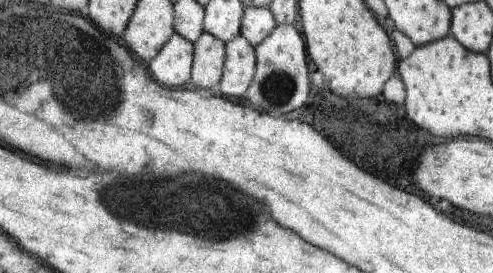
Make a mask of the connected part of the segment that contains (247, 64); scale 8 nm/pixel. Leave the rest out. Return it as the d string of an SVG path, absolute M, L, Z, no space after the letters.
M242 35L226 43L227 59L219 90L230 98L244 98L256 72L256 47Z

